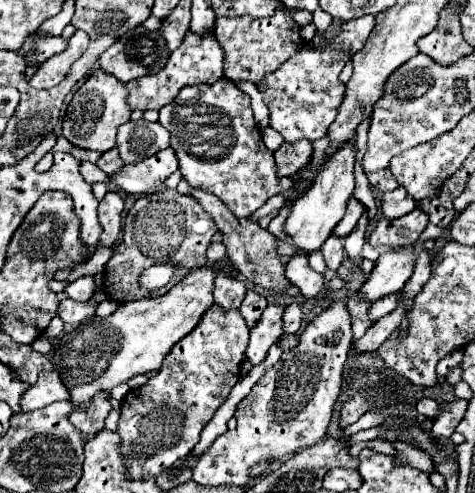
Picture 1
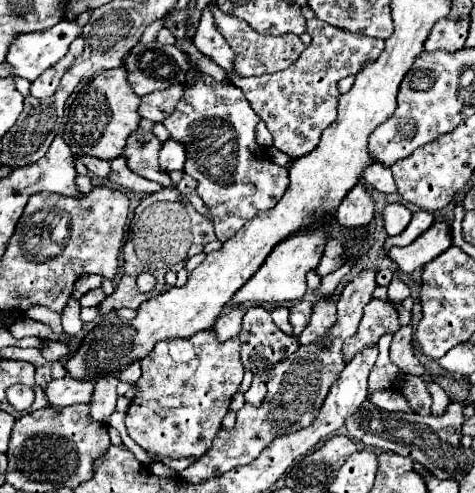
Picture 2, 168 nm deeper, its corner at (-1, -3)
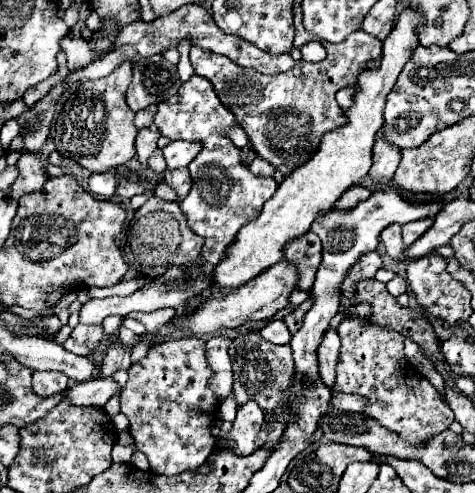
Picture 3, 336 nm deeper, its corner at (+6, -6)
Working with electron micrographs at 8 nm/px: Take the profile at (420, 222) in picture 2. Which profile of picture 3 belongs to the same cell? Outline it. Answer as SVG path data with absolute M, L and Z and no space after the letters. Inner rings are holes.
M420 219L420 221L412 221L408 225L402 225L402 237L404 237L404 243L406 245L412 245L418 237L422 237L430 225L434 223L434 219Z

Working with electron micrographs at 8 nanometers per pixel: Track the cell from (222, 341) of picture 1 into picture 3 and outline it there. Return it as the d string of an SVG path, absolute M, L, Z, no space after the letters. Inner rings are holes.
M184 337L150 347L148 355L128 369L128 383L120 393L120 411L130 421L136 447L148 457L150 471L178 475L198 469L216 449L210 425L216 419L218 401L208 387L212 371L204 357L202 337Z

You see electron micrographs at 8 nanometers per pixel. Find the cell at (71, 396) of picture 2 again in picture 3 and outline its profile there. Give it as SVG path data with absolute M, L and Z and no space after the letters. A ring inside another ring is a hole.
M90 379L84 383L76 383L74 387L68 389L66 399L74 405L94 405L94 407L104 407L108 403L110 397L118 395L122 391L122 387L112 379Z

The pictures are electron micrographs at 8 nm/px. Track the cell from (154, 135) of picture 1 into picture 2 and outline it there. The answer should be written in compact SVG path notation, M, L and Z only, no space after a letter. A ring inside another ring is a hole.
M137 128L127 138L127 148L123 150L123 156L125 156L131 172L135 172L147 180L155 180L163 186L171 186L171 178L157 164L161 146L163 146L163 142L153 132L143 132L143 128Z

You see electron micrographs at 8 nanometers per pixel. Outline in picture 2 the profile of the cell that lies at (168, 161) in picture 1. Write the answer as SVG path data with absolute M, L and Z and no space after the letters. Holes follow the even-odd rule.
M167 140L159 154L159 166L163 168L163 172L171 174L175 170L183 170L183 162L185 162L183 144L175 142L175 140Z

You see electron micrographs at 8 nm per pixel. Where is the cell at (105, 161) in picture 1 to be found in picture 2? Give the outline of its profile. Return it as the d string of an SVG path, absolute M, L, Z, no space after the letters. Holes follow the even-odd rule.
M123 156L111 160L111 176L109 176L109 180L119 184L119 186L123 186L123 188L127 188L127 190L133 190L133 192L147 192L147 194L151 194L151 192L159 190L159 186L155 182L145 180L145 178L133 174L127 168Z

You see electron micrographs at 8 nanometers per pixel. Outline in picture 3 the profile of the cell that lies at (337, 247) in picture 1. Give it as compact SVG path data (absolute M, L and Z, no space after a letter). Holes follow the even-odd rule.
M308 231L292 241L288 241L282 249L284 253L284 261L296 265L298 269L298 283L296 289L302 291L310 291L314 277L316 277L316 267L322 261L322 243L320 239Z

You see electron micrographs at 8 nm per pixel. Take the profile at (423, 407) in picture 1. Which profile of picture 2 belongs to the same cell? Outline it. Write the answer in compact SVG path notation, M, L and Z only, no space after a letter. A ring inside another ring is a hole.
M379 390L379 392L375 392L375 394L371 394L371 398L369 398L375 406L379 406L379 408L383 408L383 410L393 410L393 412L413 412L413 408L409 406L409 402L407 402L407 398L401 394L401 392L397 392L397 390Z

